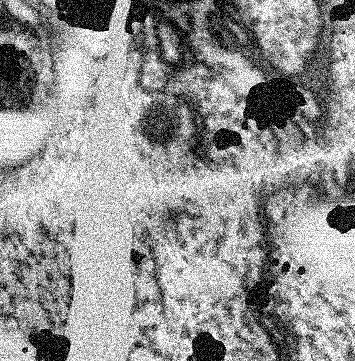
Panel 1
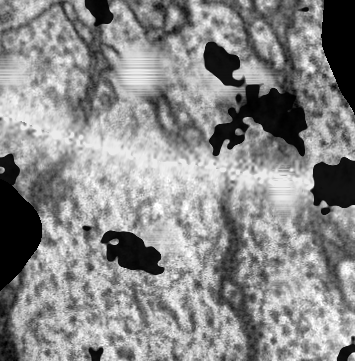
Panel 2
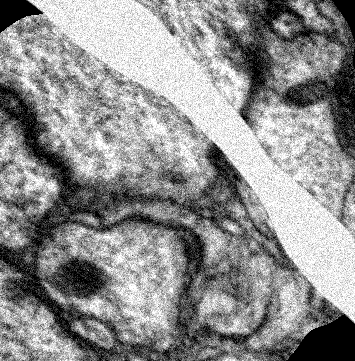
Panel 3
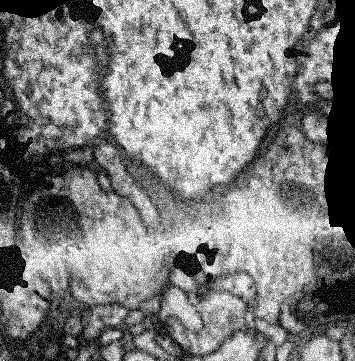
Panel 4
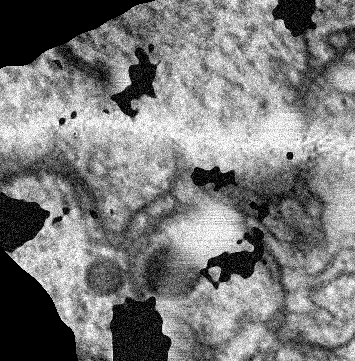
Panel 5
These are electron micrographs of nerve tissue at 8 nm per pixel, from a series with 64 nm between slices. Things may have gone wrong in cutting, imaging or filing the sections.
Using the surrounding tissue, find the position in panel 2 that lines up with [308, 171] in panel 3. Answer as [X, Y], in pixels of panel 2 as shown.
[49, 60]

